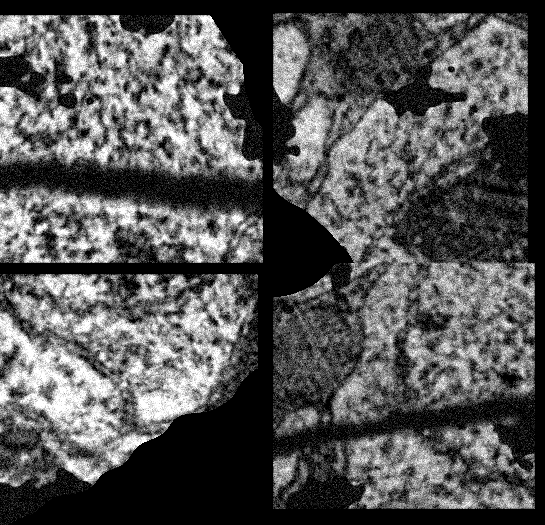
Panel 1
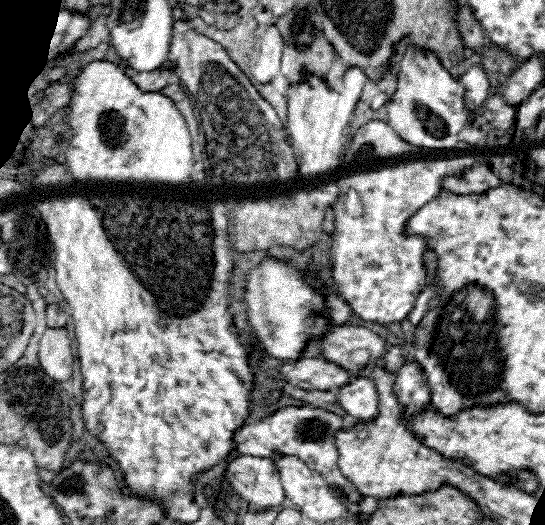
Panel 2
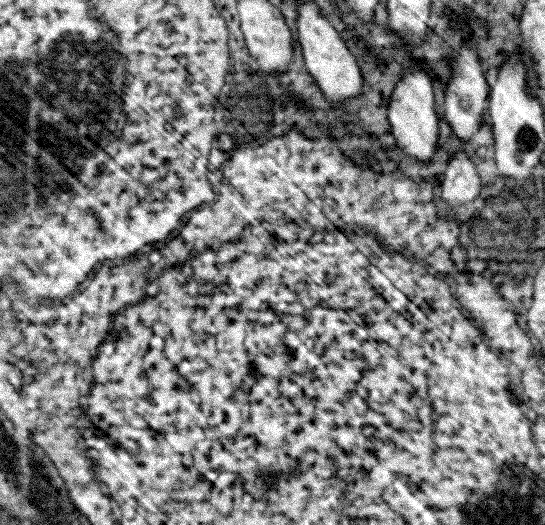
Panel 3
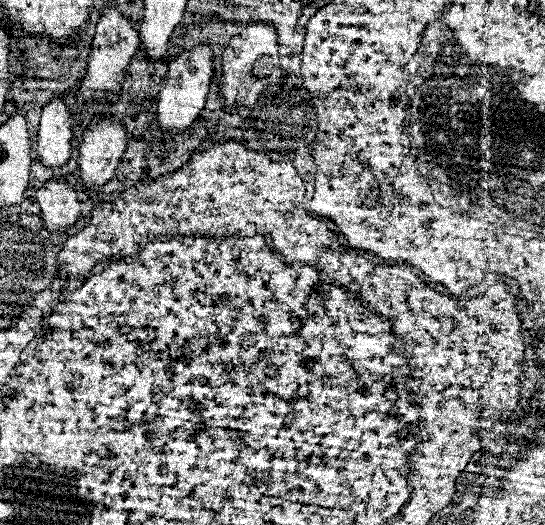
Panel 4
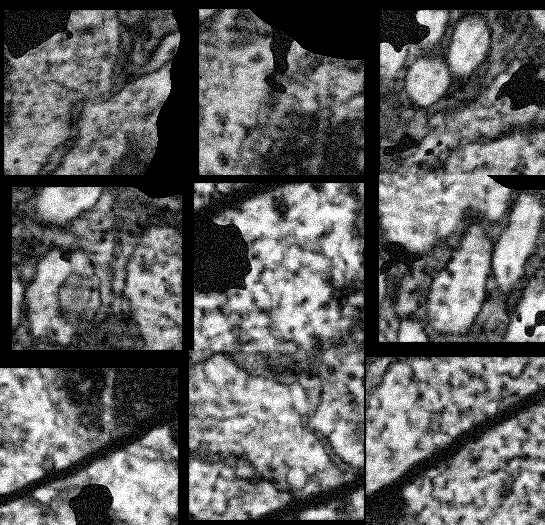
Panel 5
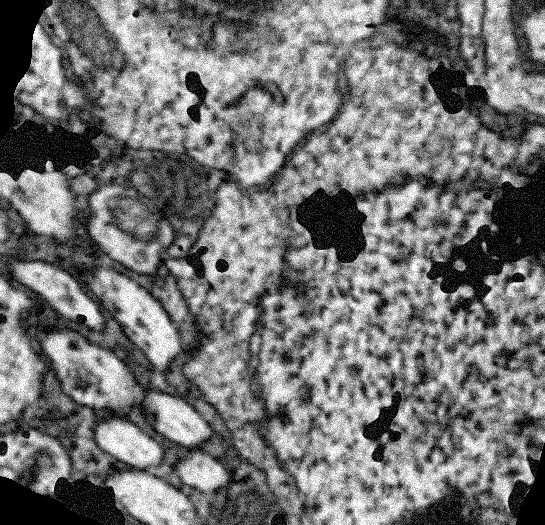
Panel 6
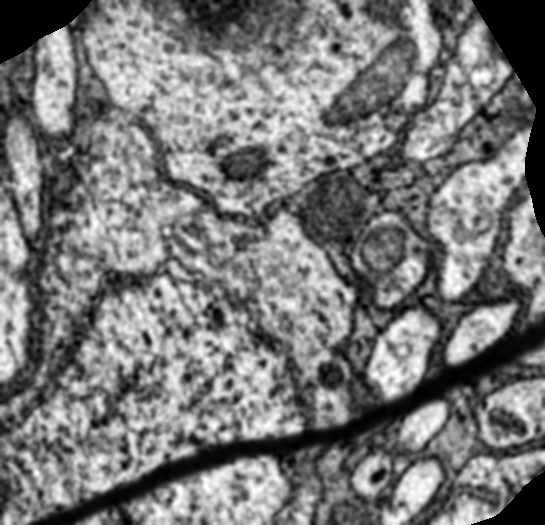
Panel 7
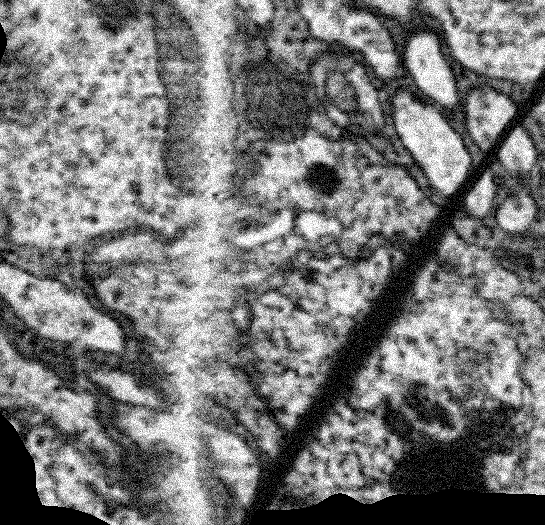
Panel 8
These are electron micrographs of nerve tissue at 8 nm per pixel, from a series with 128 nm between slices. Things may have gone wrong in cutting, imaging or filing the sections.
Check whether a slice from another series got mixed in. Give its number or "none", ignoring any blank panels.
2

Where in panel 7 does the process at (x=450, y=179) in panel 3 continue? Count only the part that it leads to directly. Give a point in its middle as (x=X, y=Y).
(x=374, y=472)

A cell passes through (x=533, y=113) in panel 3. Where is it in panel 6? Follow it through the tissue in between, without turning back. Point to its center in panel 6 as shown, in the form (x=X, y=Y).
(x=151, y=500)

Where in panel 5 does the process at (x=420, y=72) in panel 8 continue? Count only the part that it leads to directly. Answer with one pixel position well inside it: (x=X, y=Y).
(x=507, y=263)

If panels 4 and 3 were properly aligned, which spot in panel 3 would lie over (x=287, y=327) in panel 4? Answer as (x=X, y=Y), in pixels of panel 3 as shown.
(x=227, y=306)

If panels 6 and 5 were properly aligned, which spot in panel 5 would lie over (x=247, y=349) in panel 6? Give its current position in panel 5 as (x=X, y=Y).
(x=538, y=129)

